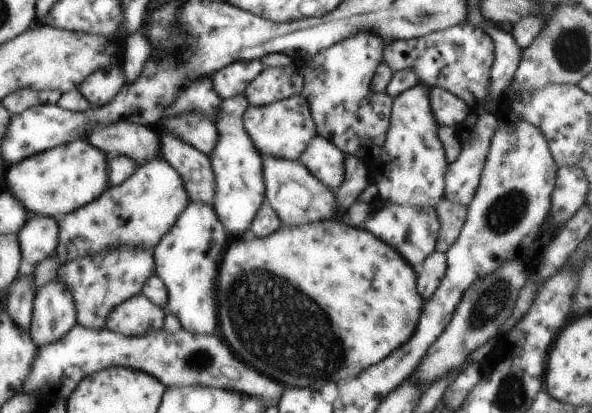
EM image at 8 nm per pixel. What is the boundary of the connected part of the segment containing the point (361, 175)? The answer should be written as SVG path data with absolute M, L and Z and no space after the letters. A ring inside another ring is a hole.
M346 154L345 157L344 166L346 167L346 172L344 180L335 191L338 208L342 215L350 205L355 203L355 200L360 197L362 191L367 189L367 186L371 183L365 161L353 156L347 156Z

